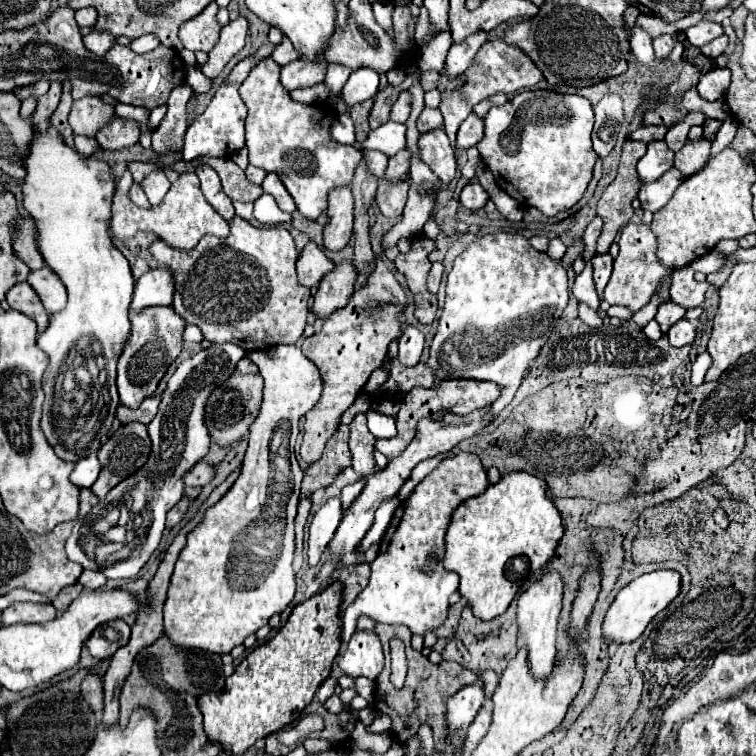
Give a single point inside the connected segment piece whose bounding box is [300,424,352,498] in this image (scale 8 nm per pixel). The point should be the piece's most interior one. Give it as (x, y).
(336, 457)

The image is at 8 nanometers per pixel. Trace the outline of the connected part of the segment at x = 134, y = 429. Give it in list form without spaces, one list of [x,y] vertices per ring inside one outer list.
[[[132,422],[122,426],[114,436],[98,450],[102,472],[92,484],[92,492],[104,498],[118,482],[140,470],[150,456],[150,436],[144,424]]]

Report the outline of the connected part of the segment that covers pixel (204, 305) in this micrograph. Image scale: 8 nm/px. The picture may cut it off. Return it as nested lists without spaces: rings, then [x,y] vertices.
[[[234,216],[230,220],[230,236],[216,238],[204,236],[190,252],[174,250],[162,240],[154,240],[148,246],[150,254],[166,266],[174,276],[174,300],[172,308],[186,322],[196,324],[208,342],[234,342],[242,350],[268,350],[278,344],[294,344],[302,340],[310,288],[296,280],[298,250],[286,228],[256,228],[250,222]]]

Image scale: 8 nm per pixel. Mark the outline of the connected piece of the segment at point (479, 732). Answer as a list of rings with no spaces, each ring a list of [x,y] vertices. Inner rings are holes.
[[[480,708],[480,712],[478,712],[478,716],[474,718],[474,722],[468,726],[468,742],[470,744],[478,744],[482,738],[484,738],[484,734],[488,732],[488,726],[490,726],[490,720],[492,720],[492,714],[488,712],[488,710],[484,710],[484,708]]]

